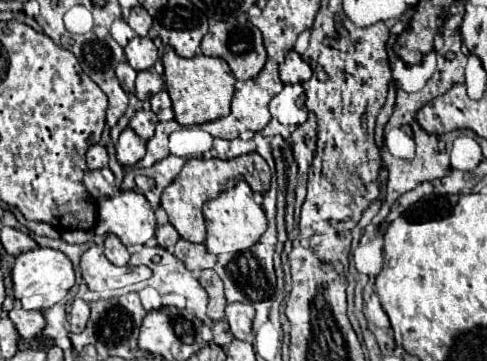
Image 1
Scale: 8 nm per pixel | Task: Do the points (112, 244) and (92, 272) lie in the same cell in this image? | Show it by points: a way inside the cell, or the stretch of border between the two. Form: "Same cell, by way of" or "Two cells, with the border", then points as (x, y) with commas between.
Two cells, with the border (100, 243), (102, 245), (102, 249), (104, 249), (105, 256), (113, 264), (115, 264), (115, 266), (122, 267)

